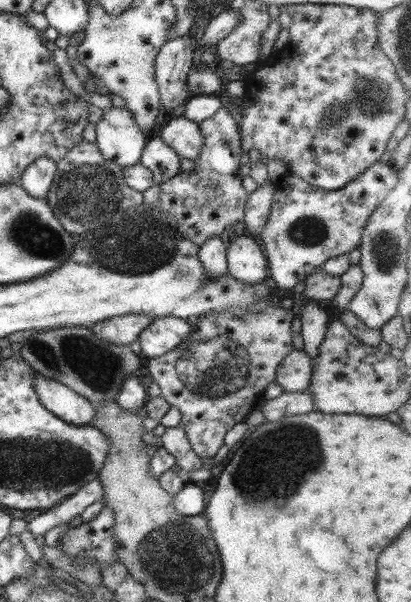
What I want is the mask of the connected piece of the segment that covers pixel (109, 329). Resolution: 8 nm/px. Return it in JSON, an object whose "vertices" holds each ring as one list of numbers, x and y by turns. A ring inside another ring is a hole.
{"vertices":[[129,313,105,319,100,323,94,323,90,331,94,335,112,345,124,345,137,341,140,332,150,323,149,317]]}

